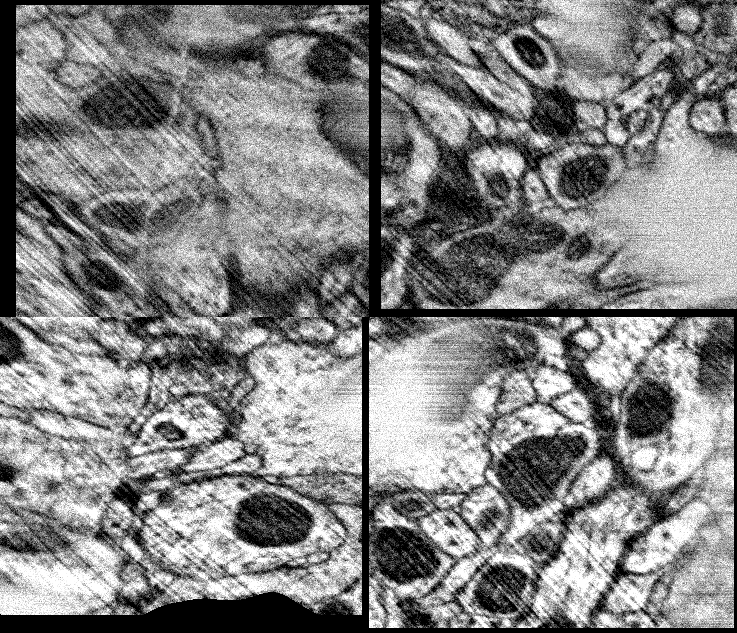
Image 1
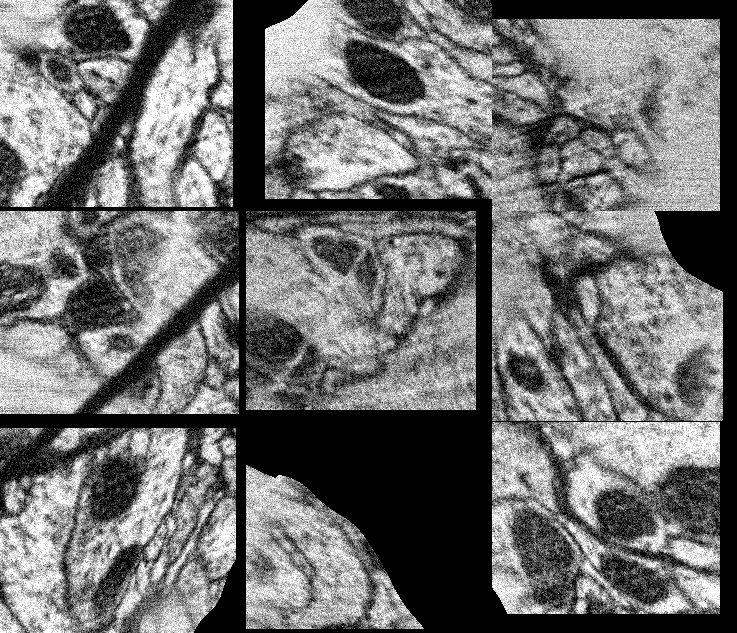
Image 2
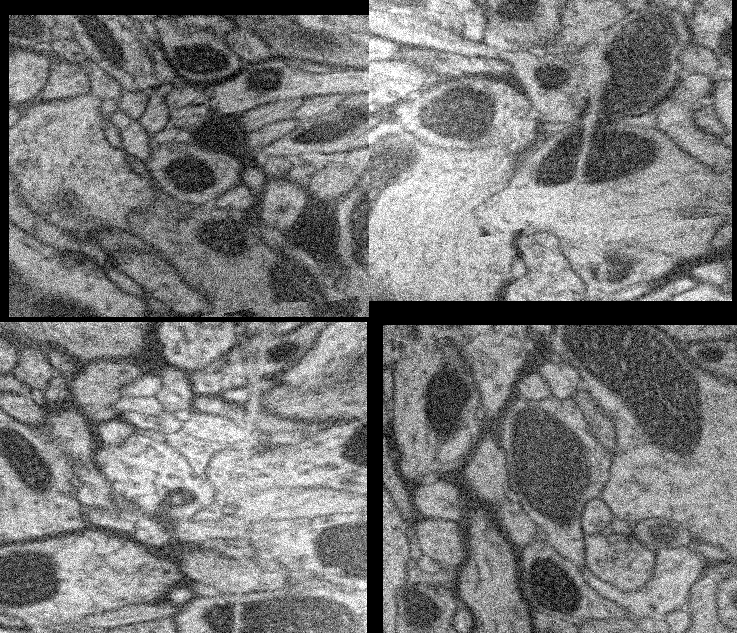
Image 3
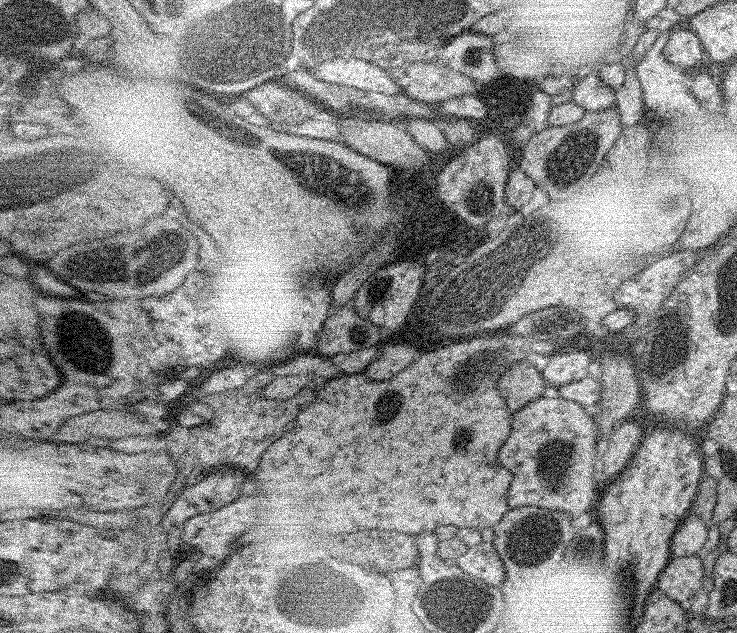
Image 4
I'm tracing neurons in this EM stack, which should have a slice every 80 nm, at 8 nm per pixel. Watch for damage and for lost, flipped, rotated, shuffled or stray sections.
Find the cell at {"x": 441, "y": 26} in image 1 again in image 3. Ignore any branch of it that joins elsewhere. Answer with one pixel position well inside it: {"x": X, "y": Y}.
{"x": 313, "y": 108}

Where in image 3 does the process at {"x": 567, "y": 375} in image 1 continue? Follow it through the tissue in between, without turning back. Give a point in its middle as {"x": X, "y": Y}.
{"x": 562, "y": 377}

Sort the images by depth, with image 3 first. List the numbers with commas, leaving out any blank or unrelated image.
3, 2, 1, 4

